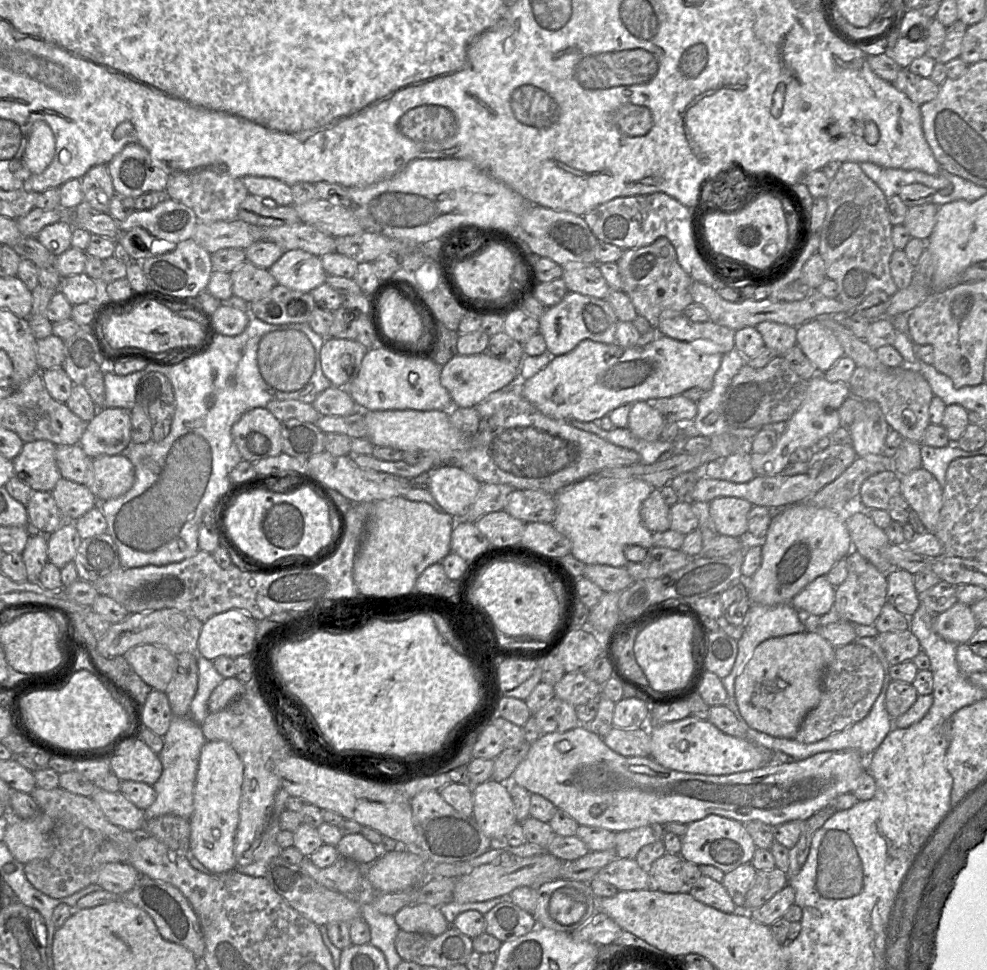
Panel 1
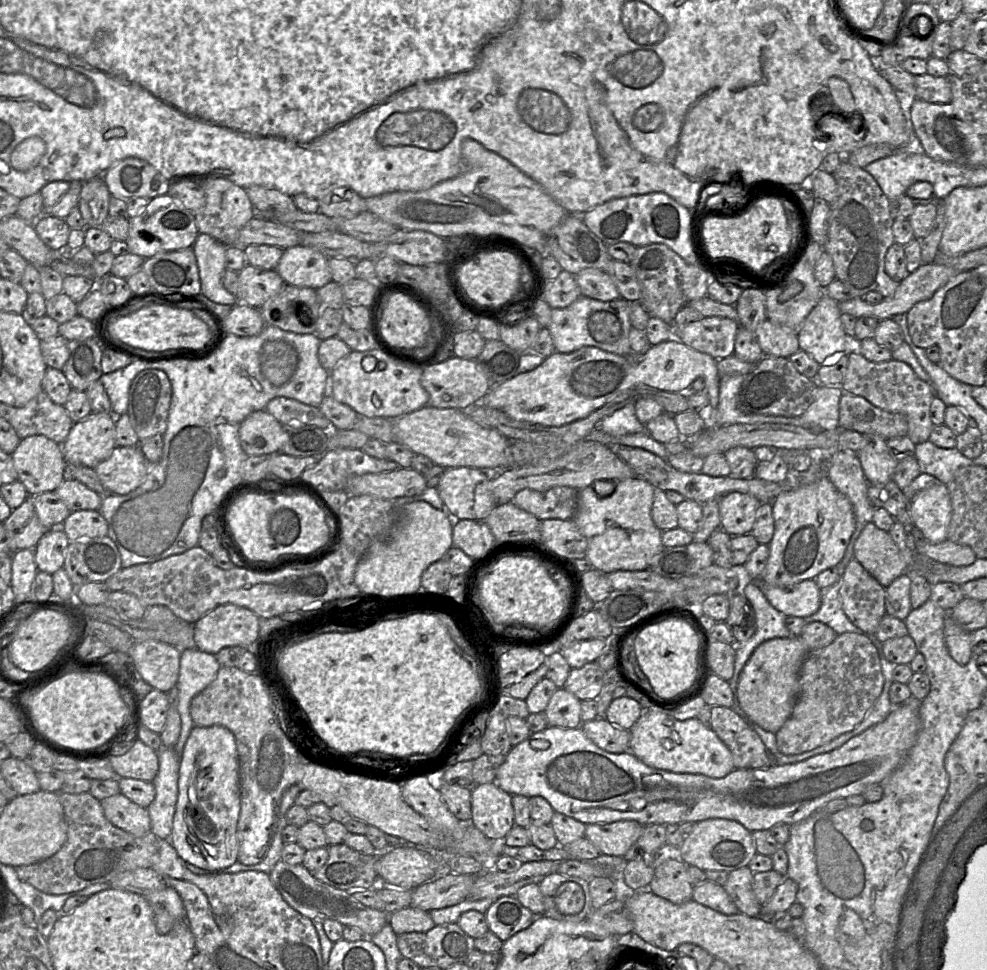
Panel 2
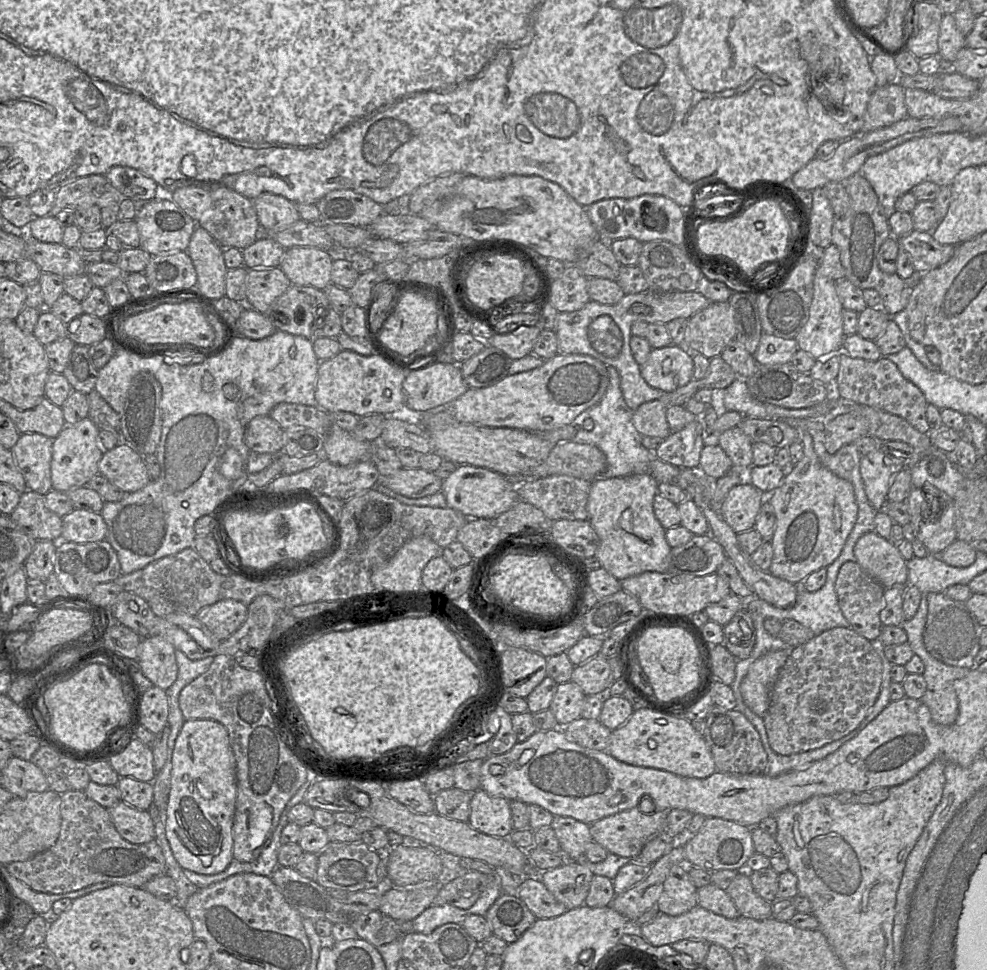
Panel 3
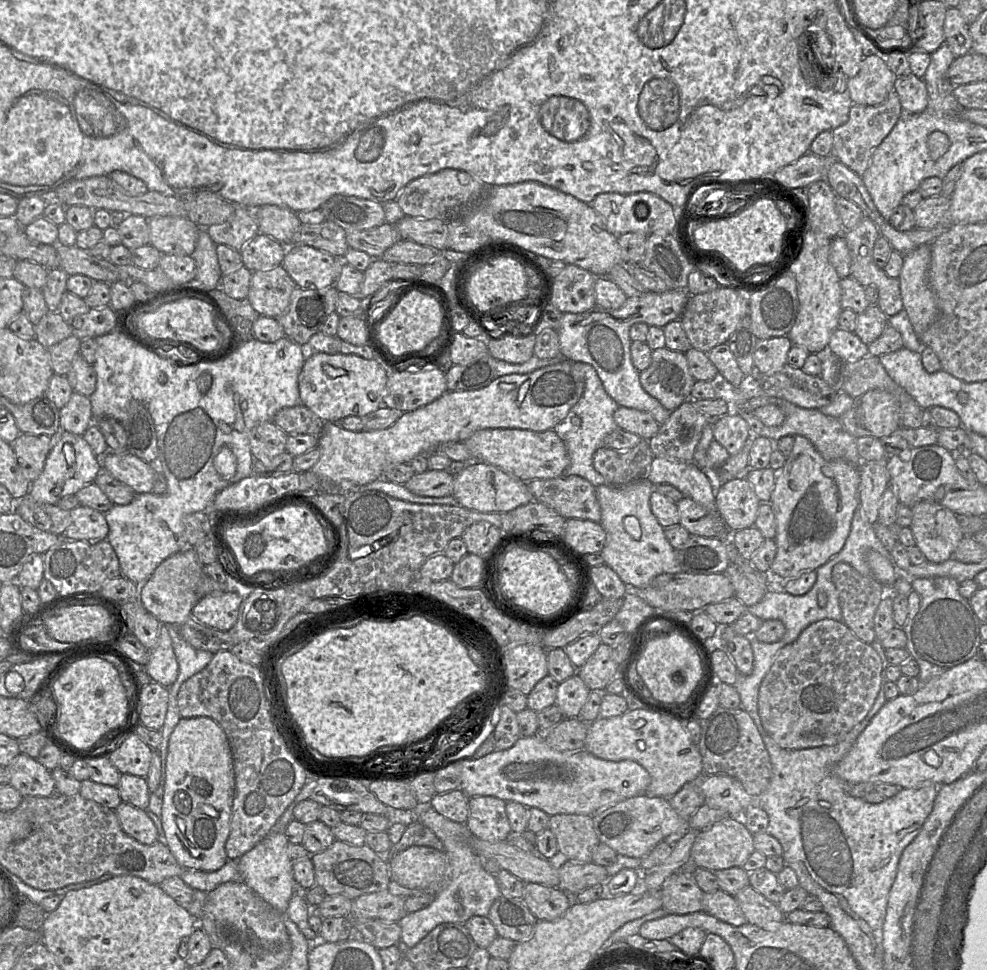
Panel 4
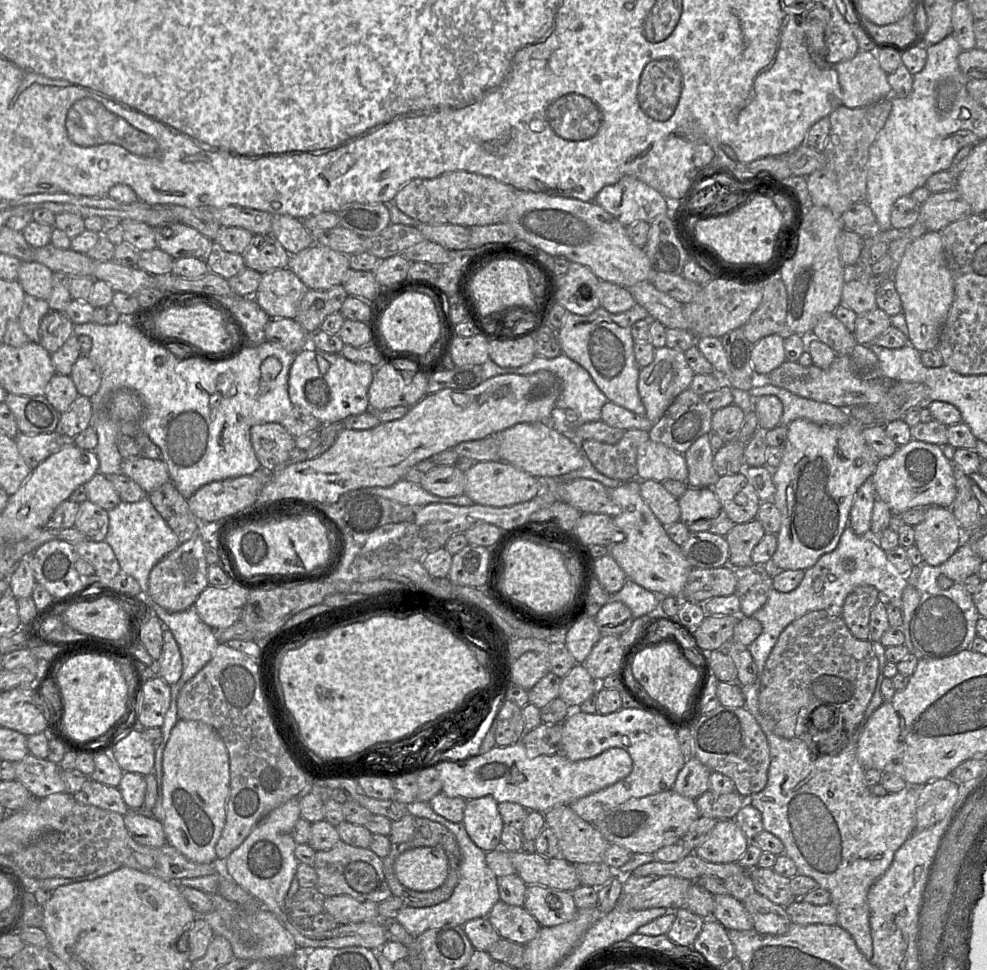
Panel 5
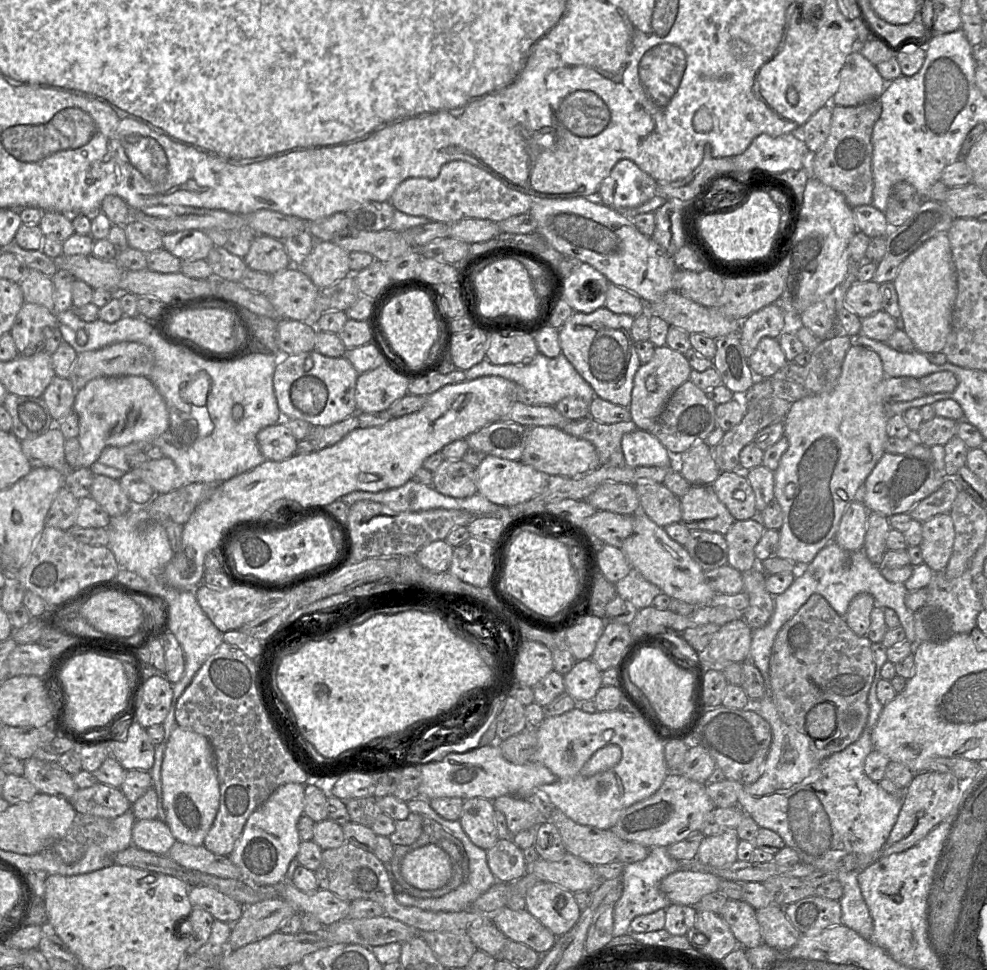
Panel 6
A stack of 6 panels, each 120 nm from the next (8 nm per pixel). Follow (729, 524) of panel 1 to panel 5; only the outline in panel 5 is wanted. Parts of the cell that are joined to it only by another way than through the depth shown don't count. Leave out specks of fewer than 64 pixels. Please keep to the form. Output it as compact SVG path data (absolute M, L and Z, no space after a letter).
M744 470L720 476L713 490L734 524L746 523L757 518L761 501Z

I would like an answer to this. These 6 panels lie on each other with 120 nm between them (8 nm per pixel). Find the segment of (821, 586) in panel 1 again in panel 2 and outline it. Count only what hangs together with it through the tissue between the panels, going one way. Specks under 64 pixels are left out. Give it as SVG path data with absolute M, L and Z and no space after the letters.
M814 579L803 580L788 588L764 585L761 581L761 589L769 603L786 616L806 618L821 606L821 589Z

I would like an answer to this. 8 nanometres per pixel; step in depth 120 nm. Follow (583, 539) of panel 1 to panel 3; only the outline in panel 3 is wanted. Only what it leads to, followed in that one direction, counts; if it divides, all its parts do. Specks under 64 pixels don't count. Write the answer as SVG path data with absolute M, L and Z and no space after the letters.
M649 472L597 478L590 483L588 520L598 535L594 556L601 567L618 580L644 572L668 571L672 548L666 540L666 529L654 513L653 502L657 493L658 482Z

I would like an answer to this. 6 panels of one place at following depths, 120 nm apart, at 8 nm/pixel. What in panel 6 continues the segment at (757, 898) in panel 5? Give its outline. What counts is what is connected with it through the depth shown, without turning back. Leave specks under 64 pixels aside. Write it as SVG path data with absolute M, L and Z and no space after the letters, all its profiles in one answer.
M770 905L756 911L763 943L777 950L788 950L799 940L801 933L787 918L784 907Z

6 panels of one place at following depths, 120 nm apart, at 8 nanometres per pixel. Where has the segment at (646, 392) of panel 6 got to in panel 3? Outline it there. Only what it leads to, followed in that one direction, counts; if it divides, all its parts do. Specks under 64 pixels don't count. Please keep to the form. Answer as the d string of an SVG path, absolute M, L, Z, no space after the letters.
M674 344L652 349L640 372L650 387L673 392L693 379L693 354Z

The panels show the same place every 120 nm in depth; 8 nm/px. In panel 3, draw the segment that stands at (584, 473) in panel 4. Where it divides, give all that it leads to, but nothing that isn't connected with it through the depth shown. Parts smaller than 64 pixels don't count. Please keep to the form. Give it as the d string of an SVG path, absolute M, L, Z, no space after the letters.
M608 367L609 385L603 398L596 405L581 413L573 425L579 428L579 423L587 418L594 422L591 431L578 429L571 441L588 444L600 449L606 457L606 469L598 478L623 477L635 473L648 472L648 464L654 453L641 444L642 435L638 433L632 422L633 411L627 406L620 388L620 377L617 370Z

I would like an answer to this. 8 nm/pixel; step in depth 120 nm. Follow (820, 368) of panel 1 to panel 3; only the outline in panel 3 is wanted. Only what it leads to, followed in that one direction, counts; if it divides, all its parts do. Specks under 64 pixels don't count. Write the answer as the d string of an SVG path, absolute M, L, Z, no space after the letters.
M817 274L814 277L813 300L809 308L809 317L805 325L794 338L800 350L810 354L815 360L825 359L840 354L842 351L843 306L836 292L835 281Z

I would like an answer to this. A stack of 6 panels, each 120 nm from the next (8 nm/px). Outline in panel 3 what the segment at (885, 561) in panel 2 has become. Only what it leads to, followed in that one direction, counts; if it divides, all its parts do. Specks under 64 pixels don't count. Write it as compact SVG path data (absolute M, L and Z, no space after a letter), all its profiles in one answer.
M875 531L858 539L854 546L854 556L860 567L885 589L907 585L907 561L893 543Z

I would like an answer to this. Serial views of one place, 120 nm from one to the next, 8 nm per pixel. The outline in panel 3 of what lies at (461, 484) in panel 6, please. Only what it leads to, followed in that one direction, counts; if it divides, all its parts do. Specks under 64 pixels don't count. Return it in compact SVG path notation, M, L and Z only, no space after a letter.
M402 468L386 477L380 476L378 486L387 487L409 498L422 498L441 491L442 484L443 480L433 472L421 468Z

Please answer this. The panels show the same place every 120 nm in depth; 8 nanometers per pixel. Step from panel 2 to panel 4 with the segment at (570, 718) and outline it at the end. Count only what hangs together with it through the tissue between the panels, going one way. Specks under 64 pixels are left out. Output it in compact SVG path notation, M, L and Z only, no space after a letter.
M575 673L559 683L556 692L555 704L564 717L580 717L581 709L588 699L590 689Z

